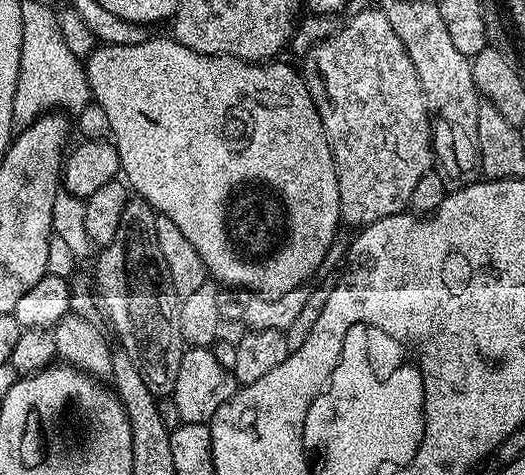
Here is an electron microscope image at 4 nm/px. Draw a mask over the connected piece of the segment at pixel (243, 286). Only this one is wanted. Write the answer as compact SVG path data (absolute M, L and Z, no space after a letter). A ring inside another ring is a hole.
M168 35L156 36L144 40L142 44L131 46L101 44L83 60L89 91L92 99L103 106L103 111L107 114L111 143L119 154L121 172L128 187L158 213L171 218L171 222L175 222L179 230L183 230L187 242L191 242L191 246L199 250L199 258L205 264L205 271L214 281L222 285L225 283L230 289L244 290L258 296L278 296L287 294L287 290L295 290L310 279L309 275L317 267L325 264L327 250L338 239L337 224L341 220L335 162L304 75L298 69L296 72L289 64L250 62L234 56L208 56L183 46Z

